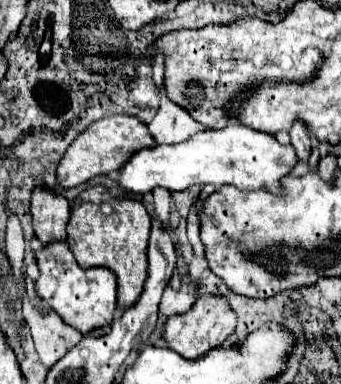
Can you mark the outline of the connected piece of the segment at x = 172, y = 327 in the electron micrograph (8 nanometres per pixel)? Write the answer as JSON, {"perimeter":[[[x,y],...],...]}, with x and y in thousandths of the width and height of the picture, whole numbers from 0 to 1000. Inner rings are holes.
{"perimeter":[[[592,768],[557,810],[534,815],[534,820],[504,820],[487,836],[481,852],[481,888],[487,898],[528,919],[545,935],[581,935],[587,924],[610,919],[616,909],[651,898],[692,857],[692,815],[680,810],[680,799],[669,794],[669,784],[645,768]]]}

